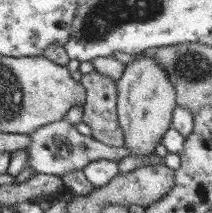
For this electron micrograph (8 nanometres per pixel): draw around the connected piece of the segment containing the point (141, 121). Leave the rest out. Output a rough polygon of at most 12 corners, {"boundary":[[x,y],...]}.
{"boundary":[[154,50],[116,81],[130,155],[155,153],[176,92]]}

